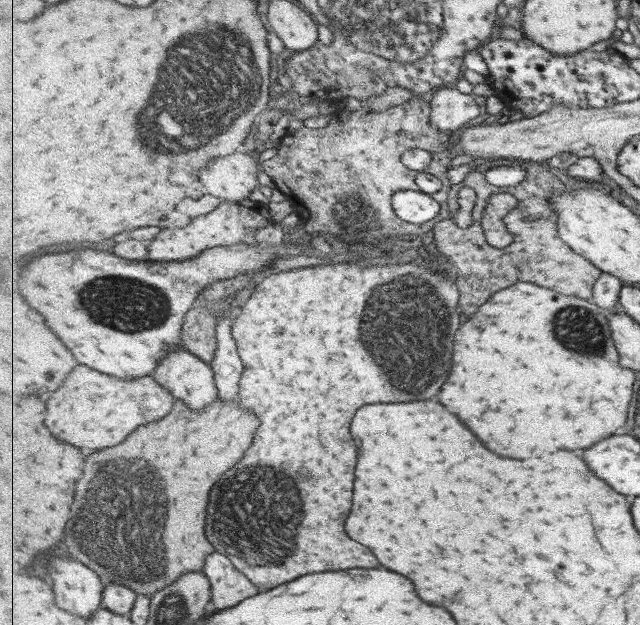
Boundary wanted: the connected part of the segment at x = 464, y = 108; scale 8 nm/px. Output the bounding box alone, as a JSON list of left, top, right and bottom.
[429,86,480,135]

